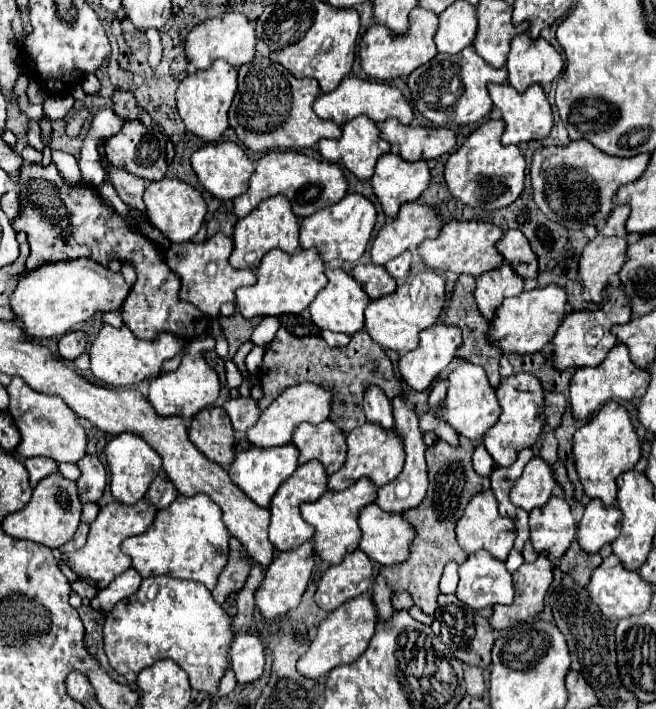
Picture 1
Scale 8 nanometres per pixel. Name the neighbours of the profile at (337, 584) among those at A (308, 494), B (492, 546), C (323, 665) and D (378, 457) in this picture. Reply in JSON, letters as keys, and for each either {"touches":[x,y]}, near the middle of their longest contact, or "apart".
{"A":"apart","B":"apart","C":{"touches":[348,600]},"D":"apart"}

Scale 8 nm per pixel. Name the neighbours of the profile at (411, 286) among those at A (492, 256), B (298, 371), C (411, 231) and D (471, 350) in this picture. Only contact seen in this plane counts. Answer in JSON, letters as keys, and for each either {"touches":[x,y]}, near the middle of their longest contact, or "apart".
{"A":{"touches":[437,271]},"B":{"touches":[373,340]},"C":"apart","D":{"touches":[443,307]}}

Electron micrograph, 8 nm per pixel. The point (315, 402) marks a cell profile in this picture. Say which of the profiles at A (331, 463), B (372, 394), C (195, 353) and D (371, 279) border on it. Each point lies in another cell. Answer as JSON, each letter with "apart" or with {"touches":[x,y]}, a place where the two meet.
{"A":{"touches":[306,422]},"B":"apart","C":"apart","D":"apart"}

